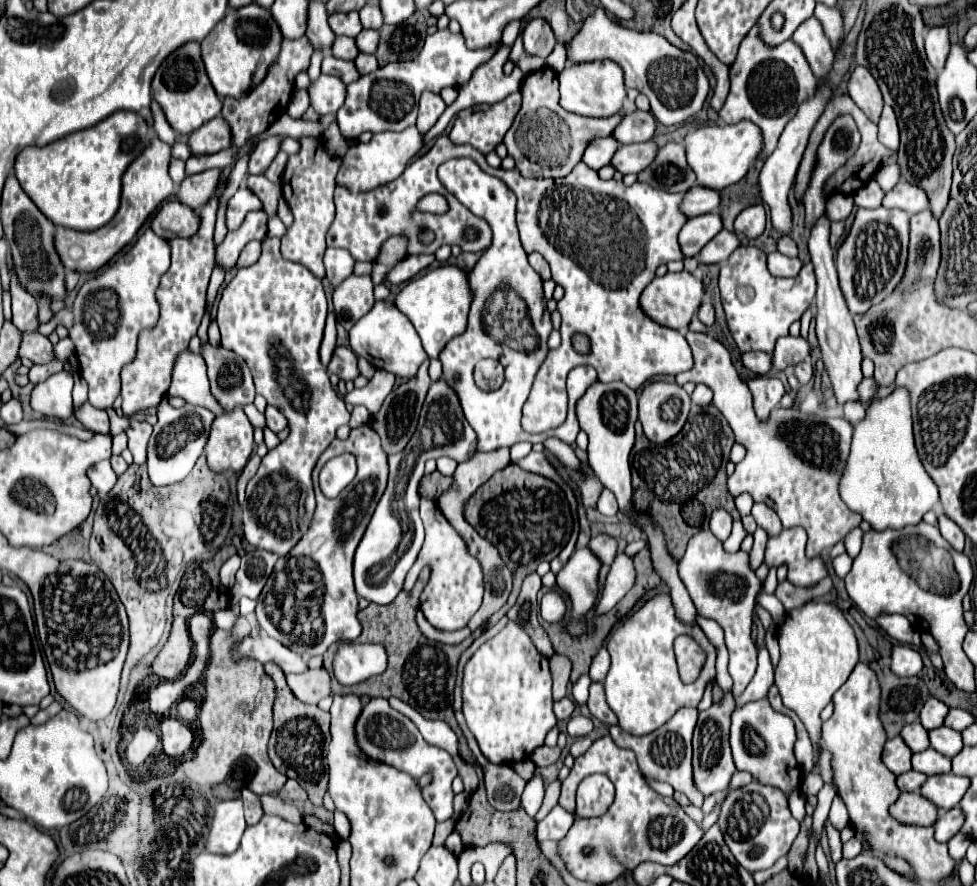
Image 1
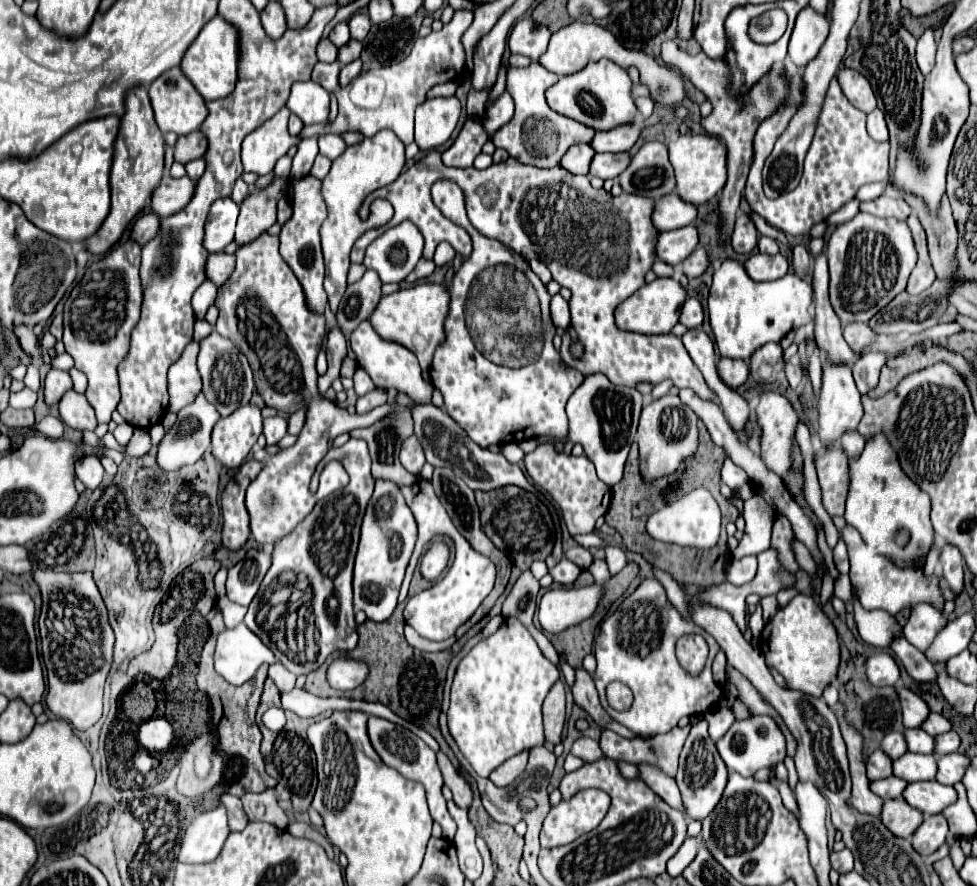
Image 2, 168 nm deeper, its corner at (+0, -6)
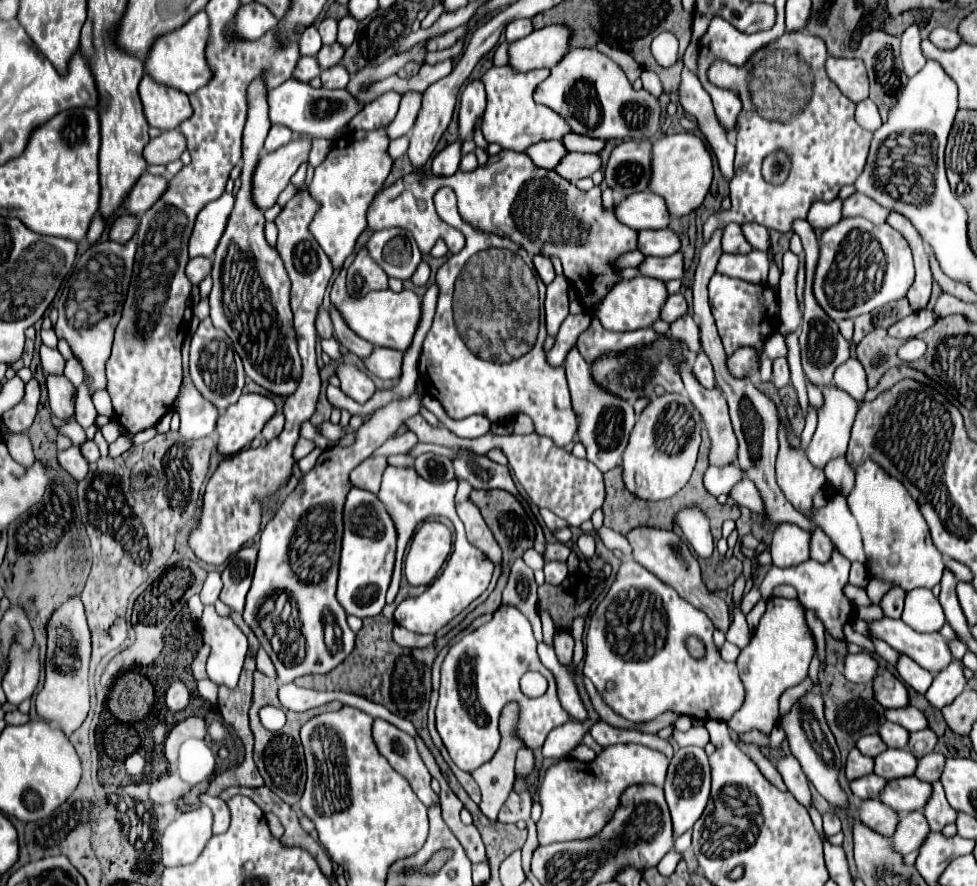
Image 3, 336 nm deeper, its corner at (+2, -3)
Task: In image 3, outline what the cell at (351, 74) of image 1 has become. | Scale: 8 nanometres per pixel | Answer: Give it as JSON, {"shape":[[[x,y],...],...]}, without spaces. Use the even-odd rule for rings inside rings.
{"shape":[[[299,57],[297,65],[295,65],[295,73],[293,73],[293,77],[295,77],[297,81],[307,83],[309,79],[317,77],[319,73],[321,73],[321,69],[319,69],[315,57]]]}

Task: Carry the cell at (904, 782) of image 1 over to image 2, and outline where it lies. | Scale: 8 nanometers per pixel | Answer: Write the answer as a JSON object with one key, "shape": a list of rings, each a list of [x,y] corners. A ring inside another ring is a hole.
{"shape":[[[897,776],[891,778],[883,778],[883,780],[875,780],[871,784],[871,790],[881,796],[881,798],[901,798],[901,792],[905,790],[905,780],[897,780]]]}

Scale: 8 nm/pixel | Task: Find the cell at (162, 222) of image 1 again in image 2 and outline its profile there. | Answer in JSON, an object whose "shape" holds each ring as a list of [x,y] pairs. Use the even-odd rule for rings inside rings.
{"shape":[[[153,212],[143,214],[143,216],[137,218],[137,222],[133,224],[131,238],[137,240],[137,242],[143,246],[143,244],[147,244],[149,240],[153,240],[153,236],[157,236],[157,228],[161,228],[159,216],[153,214]]]}

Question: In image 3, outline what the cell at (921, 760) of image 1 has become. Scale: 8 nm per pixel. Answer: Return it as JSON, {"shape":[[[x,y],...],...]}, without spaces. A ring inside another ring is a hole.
{"shape":[[[885,749],[875,757],[873,773],[883,779],[899,779],[913,775],[917,759],[907,749]]]}

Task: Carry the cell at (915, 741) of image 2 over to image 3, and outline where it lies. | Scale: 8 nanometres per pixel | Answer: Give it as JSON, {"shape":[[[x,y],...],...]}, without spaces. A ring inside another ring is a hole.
{"shape":[[[885,721],[881,727],[879,727],[879,733],[877,733],[883,743],[887,747],[895,747],[895,749],[907,749],[907,741],[909,741],[909,731],[903,729],[901,725],[895,725],[895,723],[889,723]]]}

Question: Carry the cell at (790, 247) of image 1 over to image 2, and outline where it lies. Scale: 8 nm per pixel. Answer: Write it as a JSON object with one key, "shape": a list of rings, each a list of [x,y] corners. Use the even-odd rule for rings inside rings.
{"shape":[[[759,236],[759,250],[763,252],[763,254],[779,254],[779,246],[777,246],[777,242],[773,240],[773,238],[767,238],[767,236]]]}

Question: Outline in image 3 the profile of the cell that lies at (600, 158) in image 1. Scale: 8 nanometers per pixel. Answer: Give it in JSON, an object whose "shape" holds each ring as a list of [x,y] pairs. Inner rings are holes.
{"shape":[[[539,141],[531,145],[531,149],[525,149],[523,153],[529,155],[535,165],[543,169],[553,169],[561,161],[561,157],[567,153],[567,149],[563,147],[561,141]]]}

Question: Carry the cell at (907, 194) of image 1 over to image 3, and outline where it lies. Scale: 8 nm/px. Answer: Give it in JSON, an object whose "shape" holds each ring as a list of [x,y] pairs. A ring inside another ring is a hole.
{"shape":[[[853,193],[843,201],[843,217],[865,217],[873,223],[885,223],[889,213],[889,209],[877,205],[871,197],[865,197],[861,193]]]}

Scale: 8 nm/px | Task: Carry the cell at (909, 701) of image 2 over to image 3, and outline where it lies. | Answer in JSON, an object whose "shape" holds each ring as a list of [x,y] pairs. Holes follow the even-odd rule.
{"shape":[[[883,671],[873,679],[873,693],[875,693],[875,701],[879,701],[887,709],[903,707],[909,703],[905,685],[889,671]]]}

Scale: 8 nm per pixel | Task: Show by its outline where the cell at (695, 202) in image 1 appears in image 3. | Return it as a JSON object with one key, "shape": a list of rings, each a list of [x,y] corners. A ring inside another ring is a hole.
{"shape":[[[649,191],[633,193],[615,203],[615,217],[635,231],[665,229],[669,225],[669,211],[665,201]]]}

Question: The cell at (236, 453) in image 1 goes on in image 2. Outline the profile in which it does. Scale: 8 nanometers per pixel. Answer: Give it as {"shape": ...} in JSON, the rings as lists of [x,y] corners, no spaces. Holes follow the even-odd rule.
{"shape":[[[247,404],[231,416],[221,418],[213,428],[211,452],[225,468],[239,468],[261,434],[261,412]]]}

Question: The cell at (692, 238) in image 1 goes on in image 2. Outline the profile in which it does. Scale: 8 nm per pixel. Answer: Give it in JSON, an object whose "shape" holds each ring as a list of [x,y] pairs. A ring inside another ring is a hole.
{"shape":[[[689,224],[681,230],[661,232],[657,240],[657,256],[659,260],[671,266],[679,266],[681,260],[685,260],[685,256],[689,256],[697,246],[699,246],[699,230],[697,226]]]}

